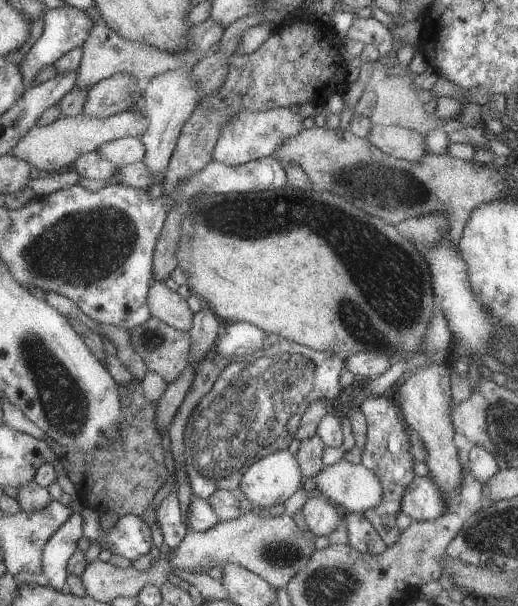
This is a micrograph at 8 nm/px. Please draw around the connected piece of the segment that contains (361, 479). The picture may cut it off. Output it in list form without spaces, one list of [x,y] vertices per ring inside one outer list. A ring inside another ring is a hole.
[[[341,460],[315,475],[315,492],[324,495],[343,512],[362,513],[376,506],[384,494],[381,482],[362,463]]]

